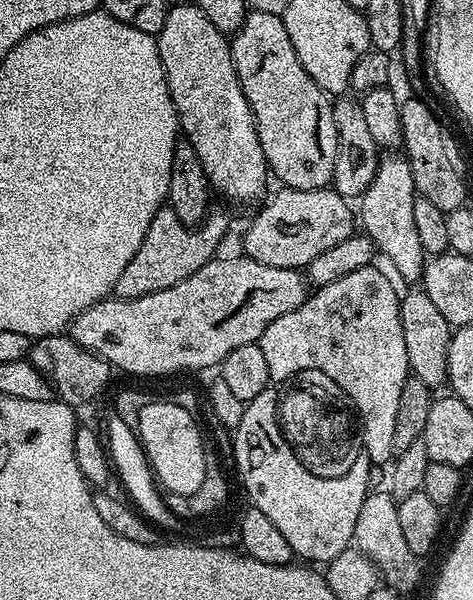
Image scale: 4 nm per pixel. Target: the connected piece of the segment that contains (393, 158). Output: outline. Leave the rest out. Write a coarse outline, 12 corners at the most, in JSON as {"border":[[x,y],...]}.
{"border":[[379,156],[360,229],[406,283],[422,279],[412,167]]}

